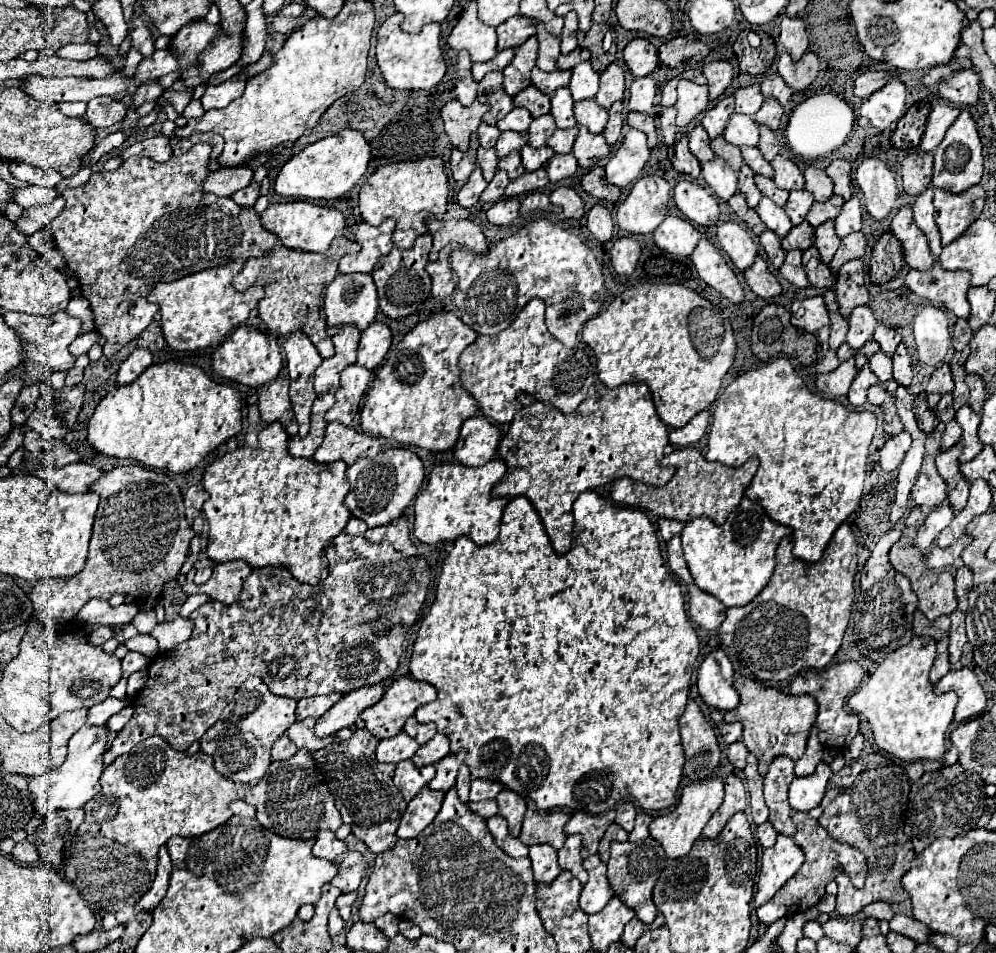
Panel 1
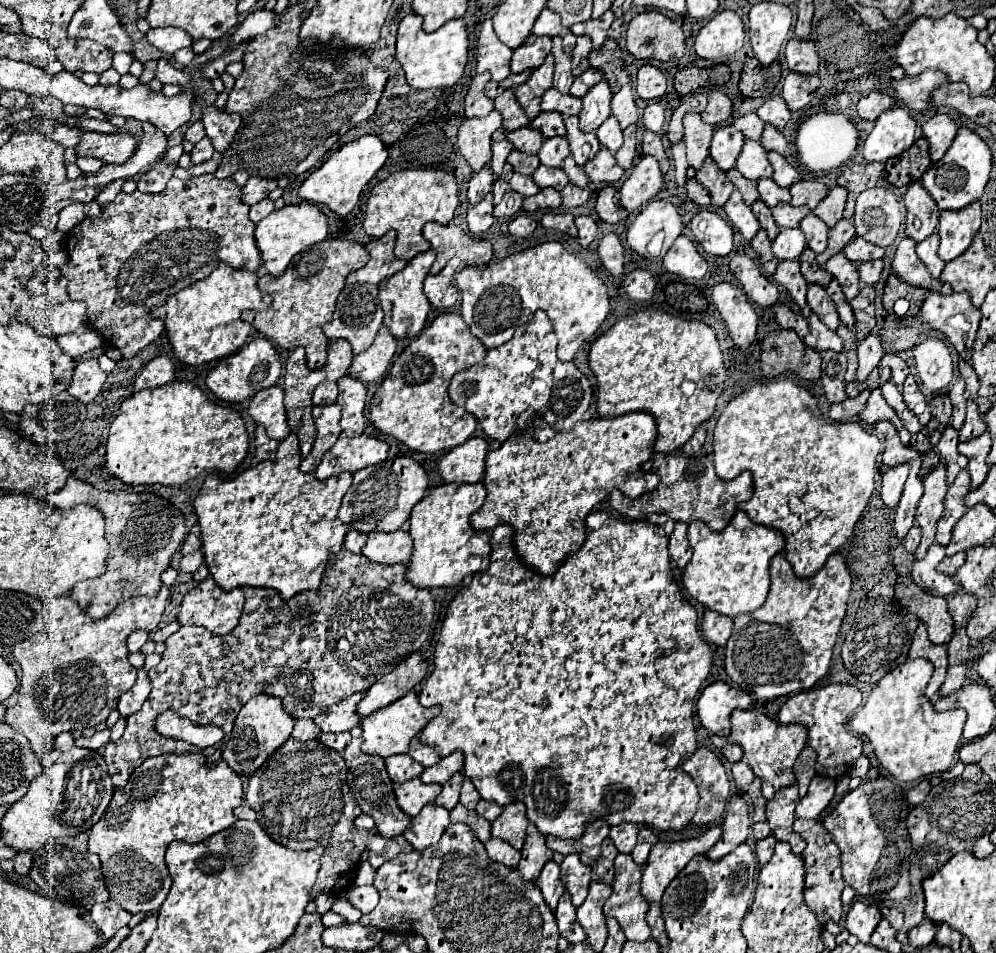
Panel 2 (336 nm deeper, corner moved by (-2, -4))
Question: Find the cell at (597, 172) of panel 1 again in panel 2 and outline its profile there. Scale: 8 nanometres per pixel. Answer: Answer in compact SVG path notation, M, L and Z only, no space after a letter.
M603 187L597 195L597 203L595 203L595 211L599 215L601 221L605 223L619 223L623 219L627 219L627 211L621 207L619 203L619 191L615 187Z

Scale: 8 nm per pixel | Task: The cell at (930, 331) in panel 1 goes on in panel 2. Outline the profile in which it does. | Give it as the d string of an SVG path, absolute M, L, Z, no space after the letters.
M925 339L913 349L915 369L921 383L937 393L951 385L953 381L953 359L949 347L941 339Z

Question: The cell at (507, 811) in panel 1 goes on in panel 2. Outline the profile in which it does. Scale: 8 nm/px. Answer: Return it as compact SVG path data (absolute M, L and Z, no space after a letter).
M521 801L509 803L503 807L503 813L493 821L493 835L509 841L515 849L521 849L527 825L529 819L525 815L525 805Z

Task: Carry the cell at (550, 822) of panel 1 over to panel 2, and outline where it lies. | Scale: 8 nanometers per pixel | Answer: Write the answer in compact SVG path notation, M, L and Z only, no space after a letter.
M529 823L527 827L527 837L525 837L525 845L521 849L521 861L517 865L517 871L527 879L527 881L533 881L539 877L543 865L547 861L557 861L561 863L563 861L563 855L561 853L555 853L551 851L547 845L545 845L545 835L541 835L535 827L535 823Z

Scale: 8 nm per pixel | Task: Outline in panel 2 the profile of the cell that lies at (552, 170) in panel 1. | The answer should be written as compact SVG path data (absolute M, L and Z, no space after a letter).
M567 183L565 189L561 191L561 199L563 199L563 207L571 209L571 207L577 207L577 205L583 205L587 199L589 199L591 191L587 189L581 189L581 187L575 187L573 183Z

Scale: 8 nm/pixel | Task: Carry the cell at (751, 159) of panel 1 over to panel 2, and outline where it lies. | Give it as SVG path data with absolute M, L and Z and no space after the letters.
M757 179L757 189L759 189L759 195L761 199L769 205L769 207L775 207L779 203L789 203L791 195L789 195L789 189L785 187L779 187L775 185L773 179Z

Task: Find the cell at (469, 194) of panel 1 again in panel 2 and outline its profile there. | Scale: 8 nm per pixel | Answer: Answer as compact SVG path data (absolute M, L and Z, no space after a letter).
M487 193L481 203L469 207L467 223L469 223L471 233L485 233L491 227L491 223L493 223L493 199L491 199L491 193Z

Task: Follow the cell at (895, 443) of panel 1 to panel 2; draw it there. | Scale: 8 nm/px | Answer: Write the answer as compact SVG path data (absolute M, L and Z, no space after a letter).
M901 463L901 465L895 465L895 467L889 467L885 473L883 473L883 481L881 481L881 499L887 507L897 507L899 499L901 499L901 491L903 491L903 485L905 485L905 479L907 479L907 473L909 473L909 463Z

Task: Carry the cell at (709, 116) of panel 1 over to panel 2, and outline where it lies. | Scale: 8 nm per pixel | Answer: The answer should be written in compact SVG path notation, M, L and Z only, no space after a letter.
M723 125L719 129L715 129L713 133L713 139L711 139L711 157L713 161L725 171L725 169L731 169L735 167L735 161L741 153L741 147L743 147L743 133L739 133L733 125Z

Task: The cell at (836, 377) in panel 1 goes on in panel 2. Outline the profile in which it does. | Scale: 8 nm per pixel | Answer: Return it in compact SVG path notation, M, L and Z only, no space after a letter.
M870 390L861 391L857 397L847 397L841 403L831 403L829 407L829 417L833 421L853 421L857 417L857 413L863 409L863 405L867 403Z

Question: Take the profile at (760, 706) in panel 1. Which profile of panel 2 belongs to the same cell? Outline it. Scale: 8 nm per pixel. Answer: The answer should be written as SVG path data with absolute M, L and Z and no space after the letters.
M735 709L731 715L731 733L727 737L729 743L737 743L743 747L743 761L749 763L753 773L763 783L763 797L771 799L775 791L795 783L793 763L797 755L807 745L807 729L801 723L783 725L775 717L765 715L759 709Z

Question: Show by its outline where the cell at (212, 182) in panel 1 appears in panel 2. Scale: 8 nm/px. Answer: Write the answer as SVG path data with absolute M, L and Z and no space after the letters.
M249 177L247 183L241 187L241 201L247 205L255 205L257 201L265 199L275 187L277 187L277 181L273 181L273 179Z

